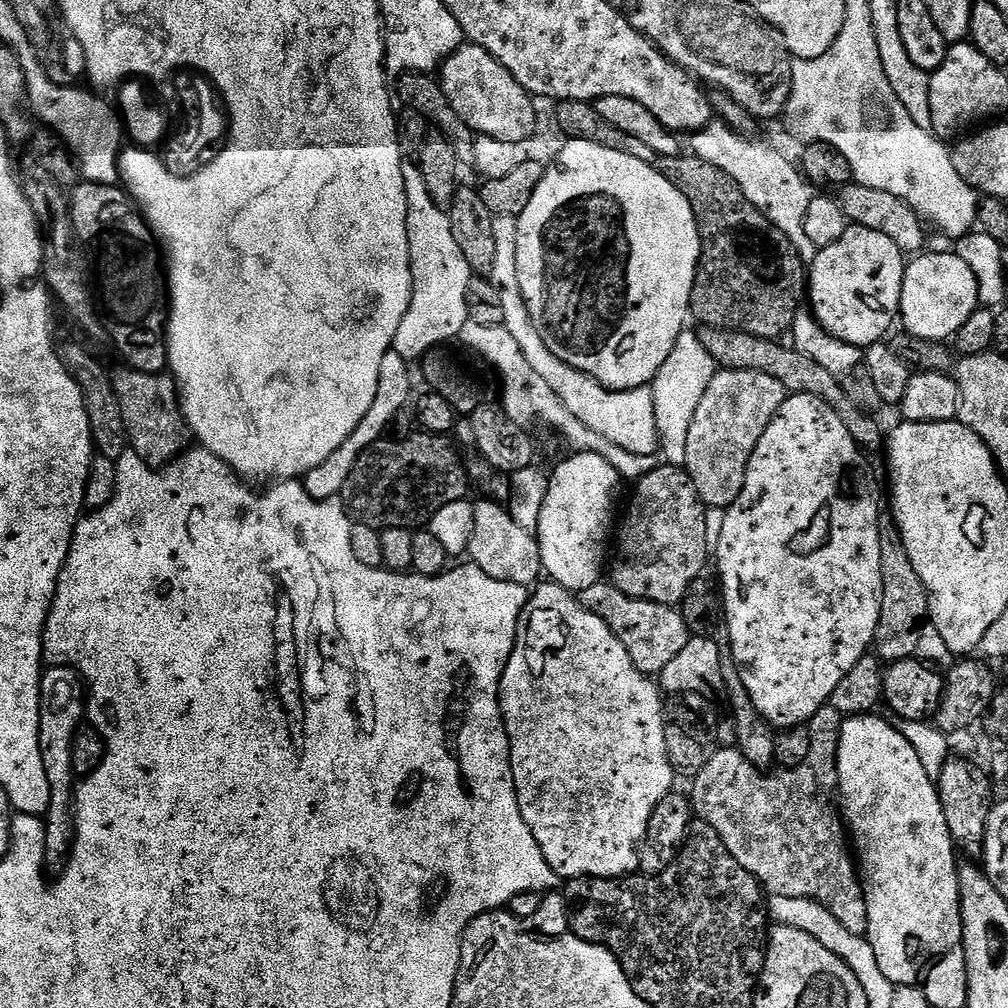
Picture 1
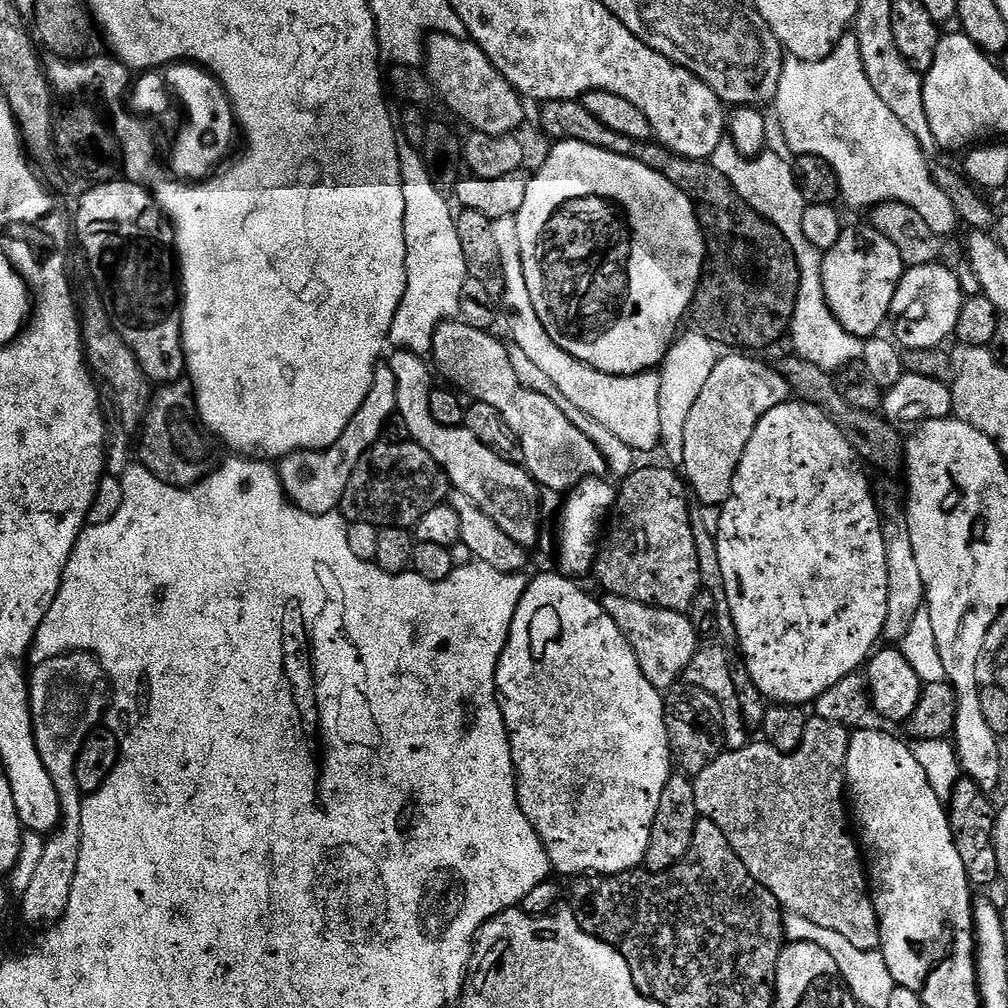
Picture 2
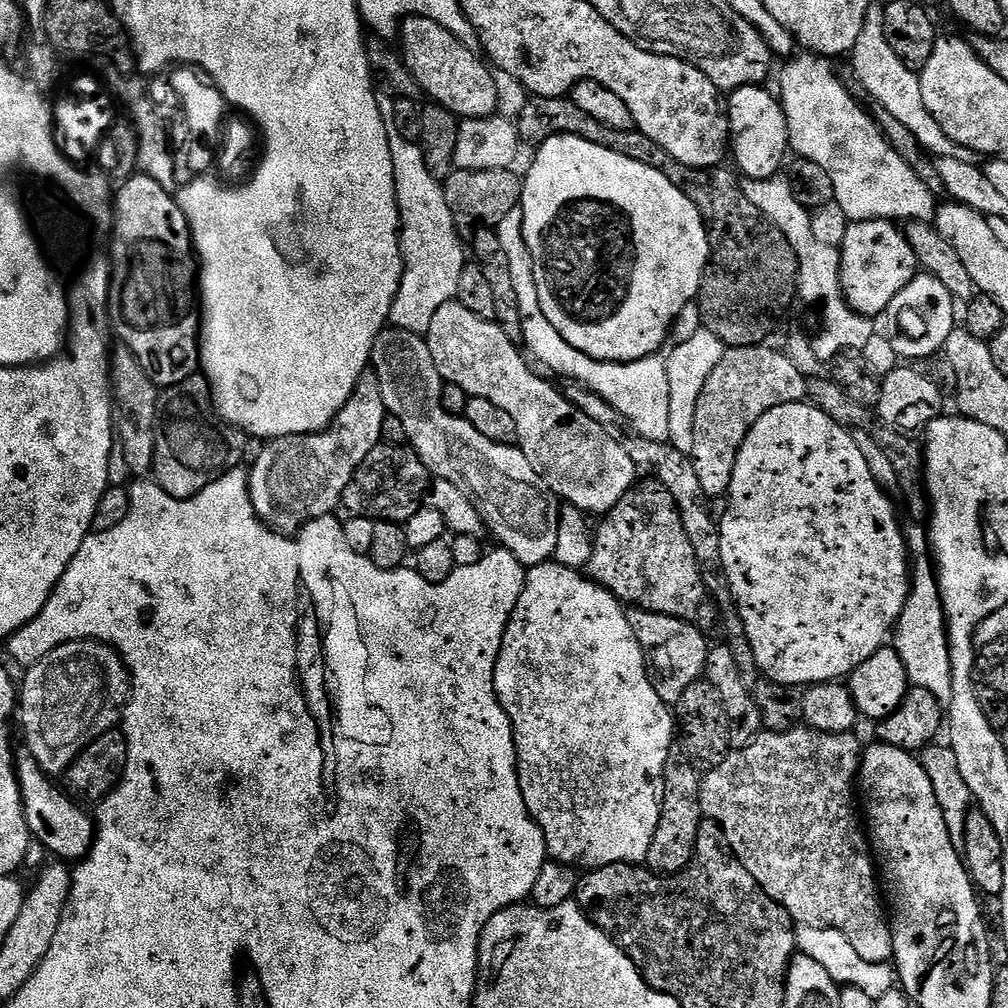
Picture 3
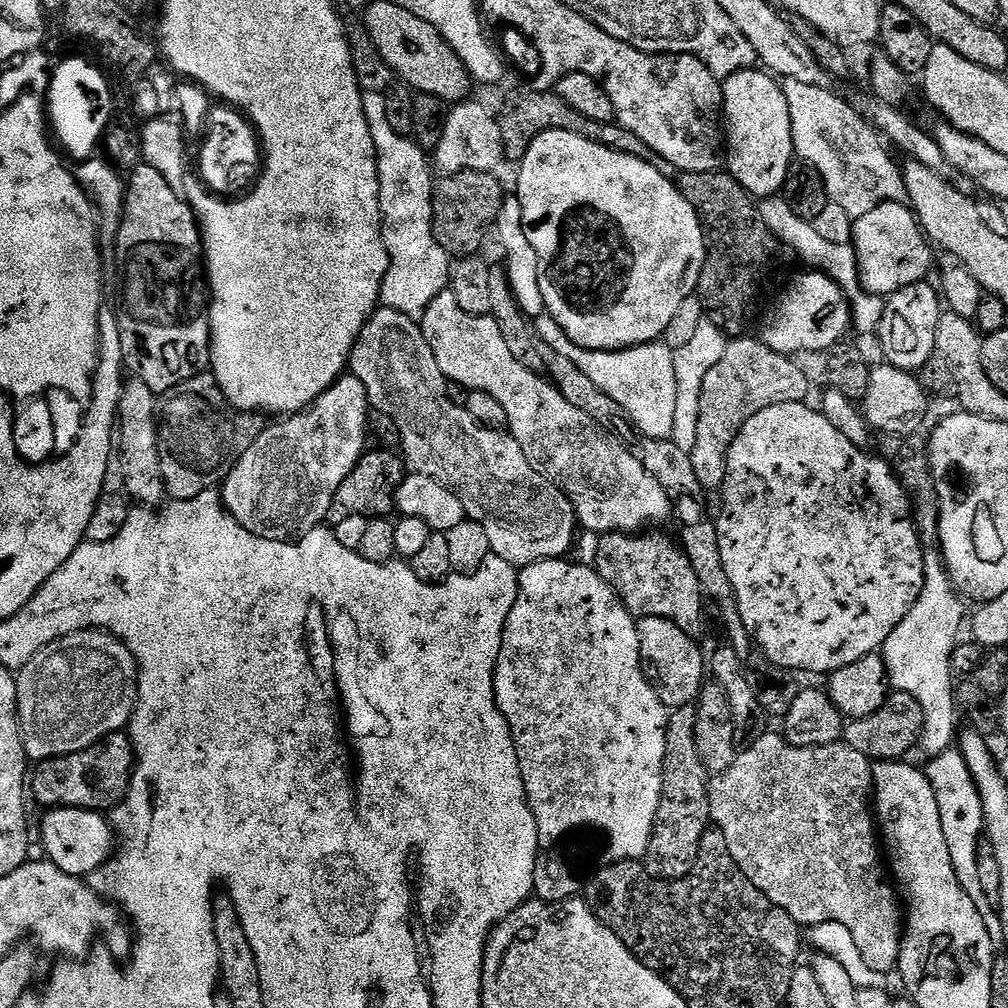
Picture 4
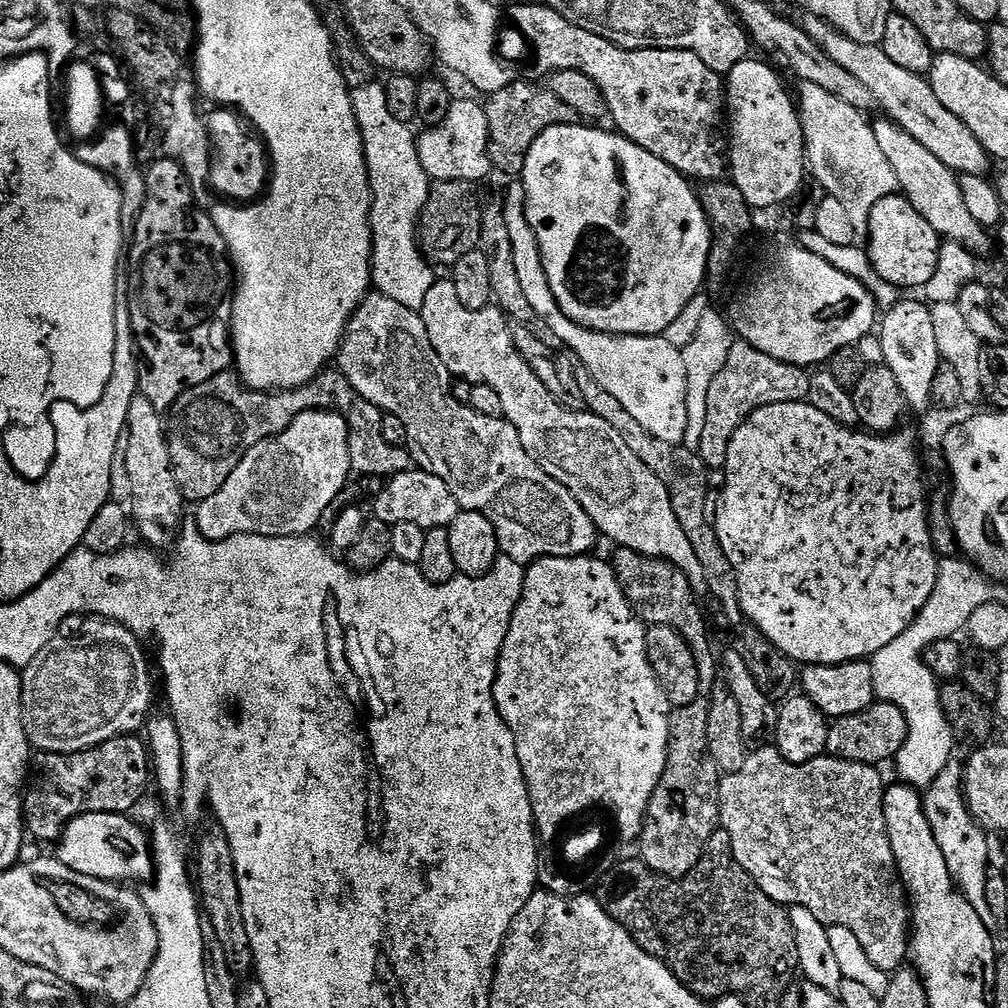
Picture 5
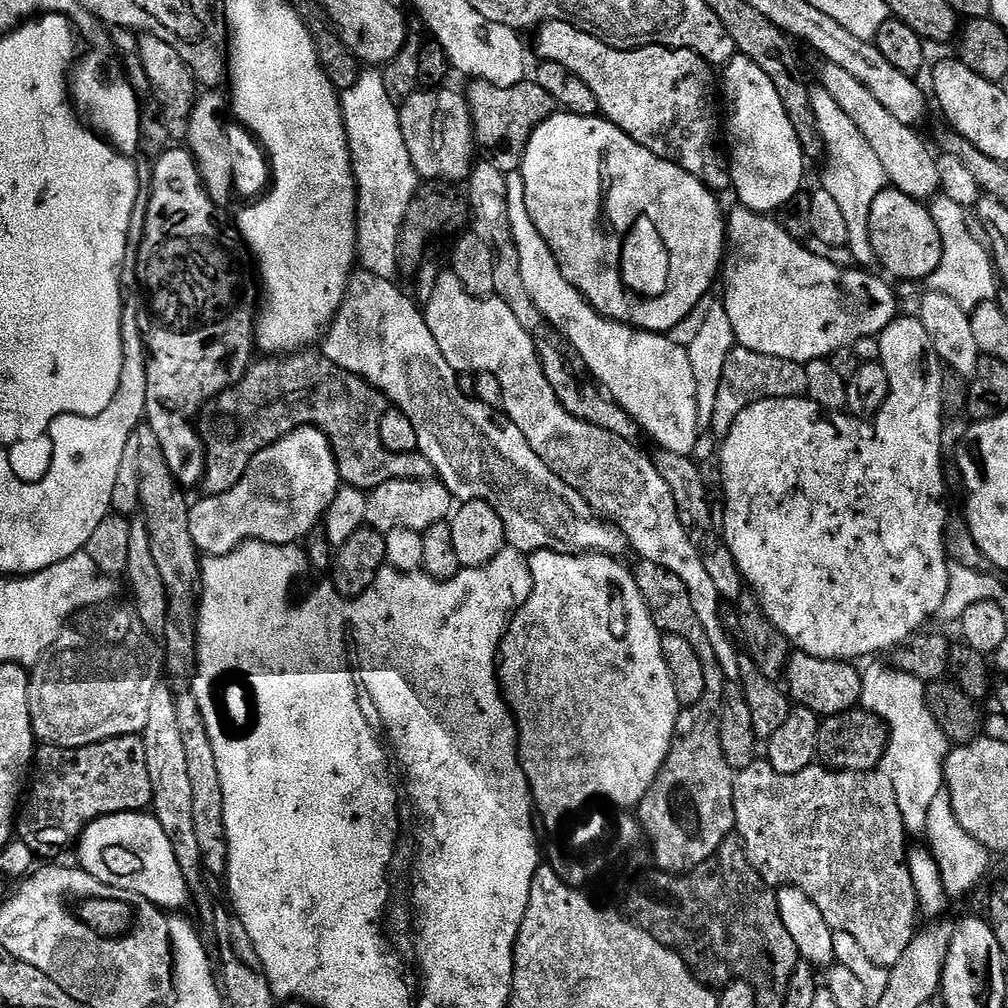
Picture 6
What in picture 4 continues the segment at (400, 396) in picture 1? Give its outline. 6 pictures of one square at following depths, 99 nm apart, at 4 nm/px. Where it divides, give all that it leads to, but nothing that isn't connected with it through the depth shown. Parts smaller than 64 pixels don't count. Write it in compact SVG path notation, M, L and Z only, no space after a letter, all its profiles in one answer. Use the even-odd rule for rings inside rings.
M345 374L303 414L289 415L281 419L284 420L281 424L269 423L223 482L222 492L226 497L228 513L243 528L267 540L291 541L321 527L327 521L338 486L346 482L350 470L354 470L366 451L364 443L368 440L368 432L370 436L368 412L370 405L366 386L362 386L358 377Z

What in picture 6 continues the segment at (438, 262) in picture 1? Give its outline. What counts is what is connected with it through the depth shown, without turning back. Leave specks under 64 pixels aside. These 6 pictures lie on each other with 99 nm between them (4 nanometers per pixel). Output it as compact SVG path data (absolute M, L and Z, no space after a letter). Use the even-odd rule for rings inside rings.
M361 71L354 86L343 89L340 110L344 113L344 130L358 193L358 264L363 271L391 280L397 275L396 267L400 264L404 220L421 191L422 181L414 170L414 162L410 162L410 150L406 150L406 140L402 138L400 109L386 91L383 71Z

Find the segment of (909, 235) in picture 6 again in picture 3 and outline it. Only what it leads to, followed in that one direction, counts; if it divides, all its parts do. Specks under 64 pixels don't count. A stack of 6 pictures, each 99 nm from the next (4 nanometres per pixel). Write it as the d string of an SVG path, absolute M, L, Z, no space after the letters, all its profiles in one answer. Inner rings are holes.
M858 220L849 223L846 238L840 243L840 289L844 292L846 302L858 314L869 318L887 313L890 302L917 275L918 265L912 247L908 245L907 235L900 232L895 223L890 220Z

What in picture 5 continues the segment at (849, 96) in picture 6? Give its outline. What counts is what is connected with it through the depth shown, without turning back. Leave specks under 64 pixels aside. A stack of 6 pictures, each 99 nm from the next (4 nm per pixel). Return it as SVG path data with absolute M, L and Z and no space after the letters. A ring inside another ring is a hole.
M887 118L879 119L871 121L874 138L878 138L878 147L882 149L882 154L886 154L886 162L890 162L890 167L894 169L897 189L902 193L904 199L910 202L910 206L914 206L914 210L918 210L918 214L922 214L922 218L926 218L926 222L930 222L930 226L934 226L934 230L941 238L964 245L974 257L982 258L991 248L993 251L993 241L992 244L988 241L989 229L974 222L974 218L968 213L966 202L962 198L957 173L942 166L942 162L938 162L938 158L934 158L934 154L930 154L930 150L926 150L926 146L922 146L922 142L917 142L913 136L906 134L906 130L902 130L898 124Z

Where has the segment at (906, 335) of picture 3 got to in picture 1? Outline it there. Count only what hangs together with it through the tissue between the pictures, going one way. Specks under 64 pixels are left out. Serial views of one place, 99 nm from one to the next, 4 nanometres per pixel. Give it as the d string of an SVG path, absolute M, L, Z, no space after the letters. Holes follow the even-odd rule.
M955 251L927 252L907 261L900 307L904 310L912 308L911 335L944 342L955 337L962 322L981 307L978 278L974 278L974 270L970 270Z

